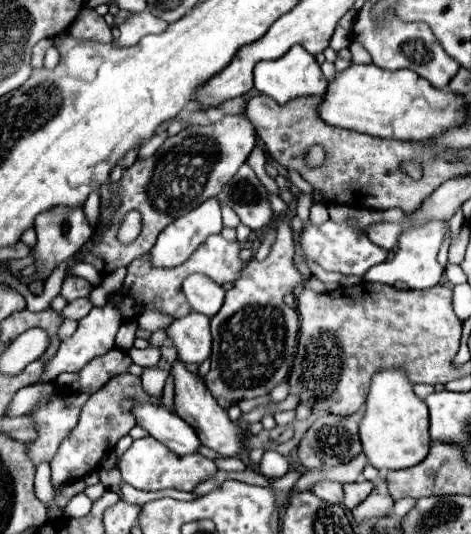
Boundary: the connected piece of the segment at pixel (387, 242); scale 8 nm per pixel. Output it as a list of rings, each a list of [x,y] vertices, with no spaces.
[[[377,222],[367,230],[367,238],[381,246],[383,250],[391,252],[397,246],[397,236],[403,234],[407,224],[397,224],[397,222]]]

